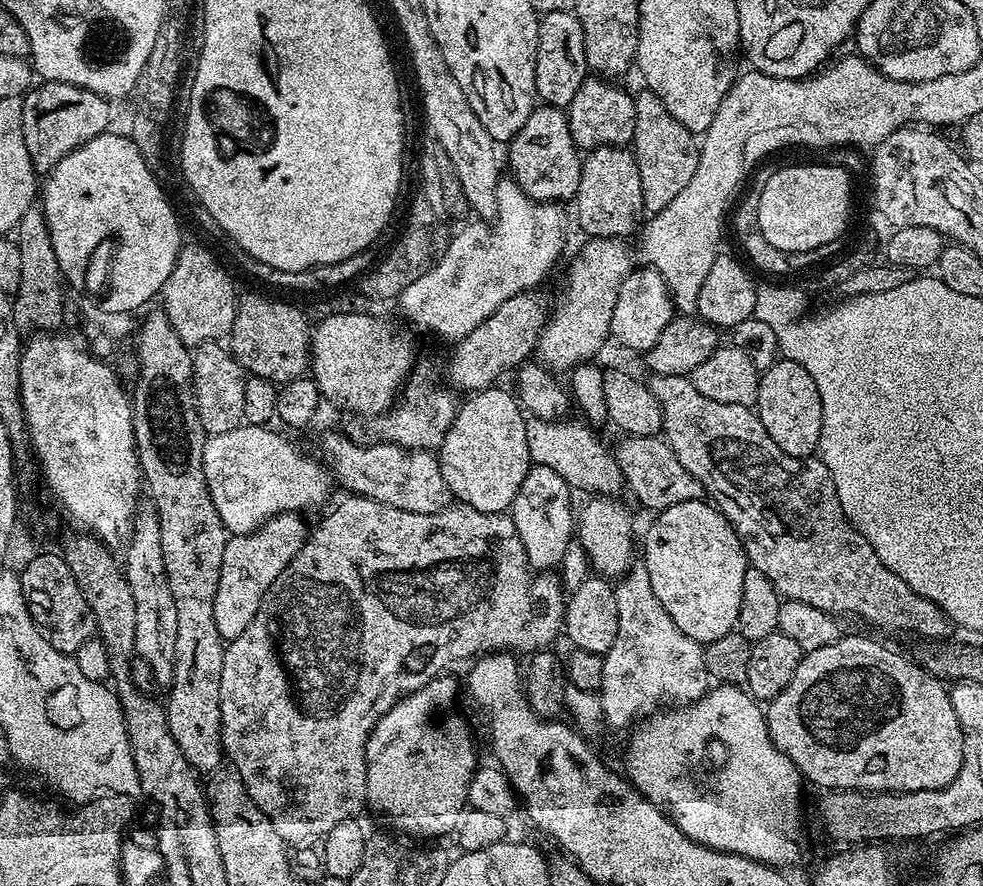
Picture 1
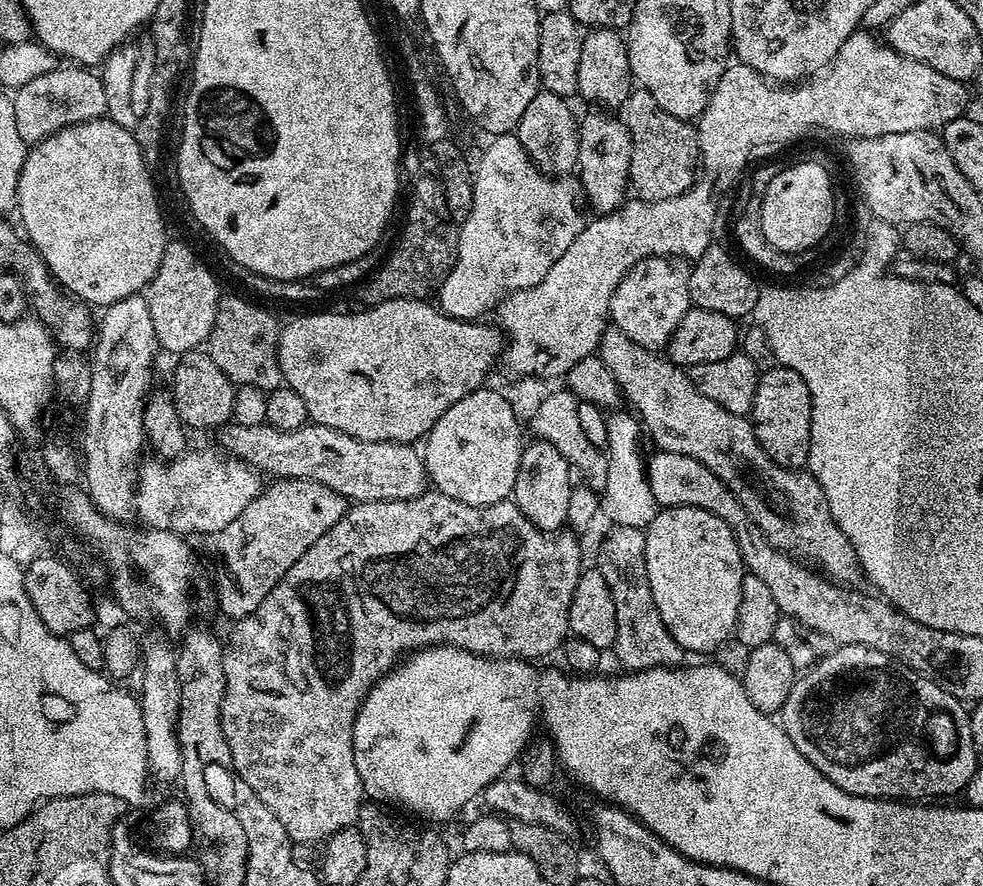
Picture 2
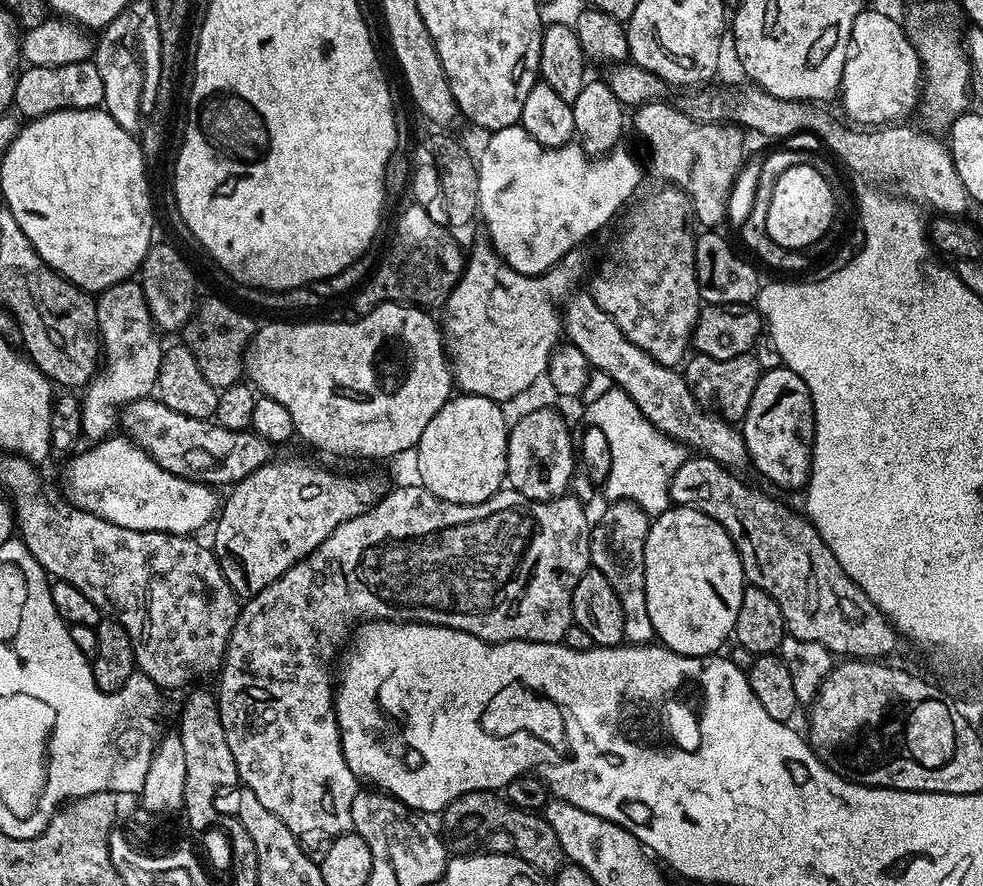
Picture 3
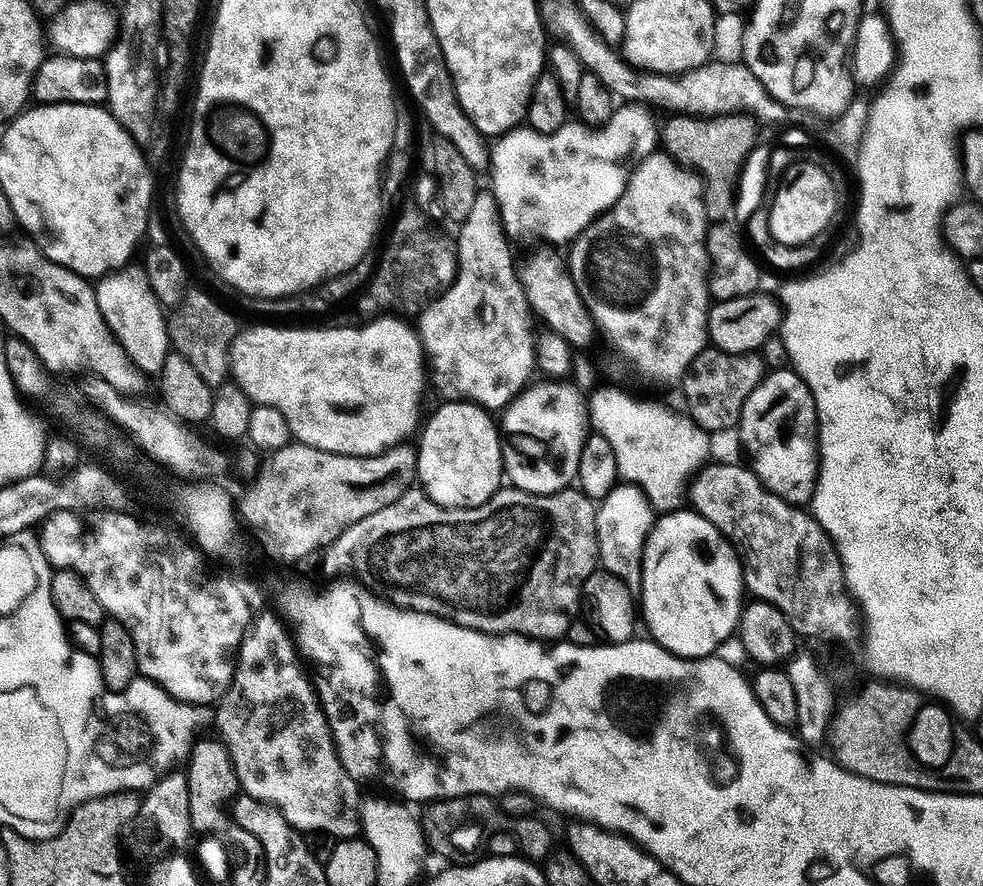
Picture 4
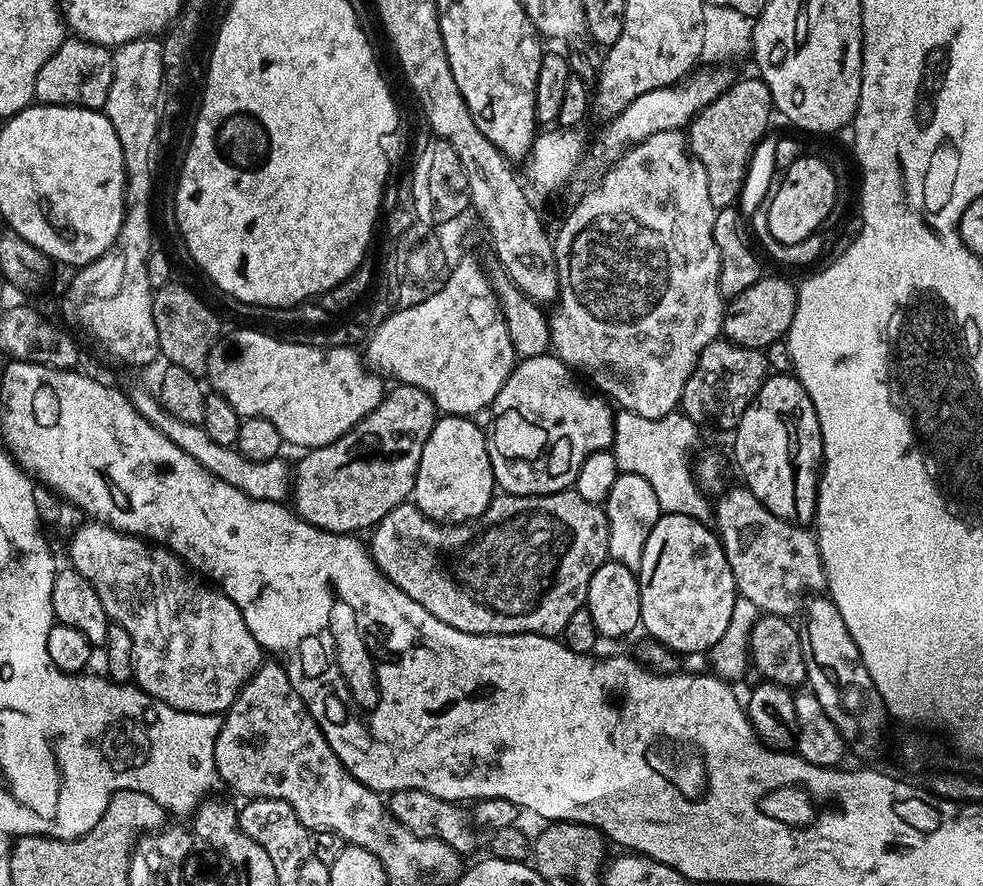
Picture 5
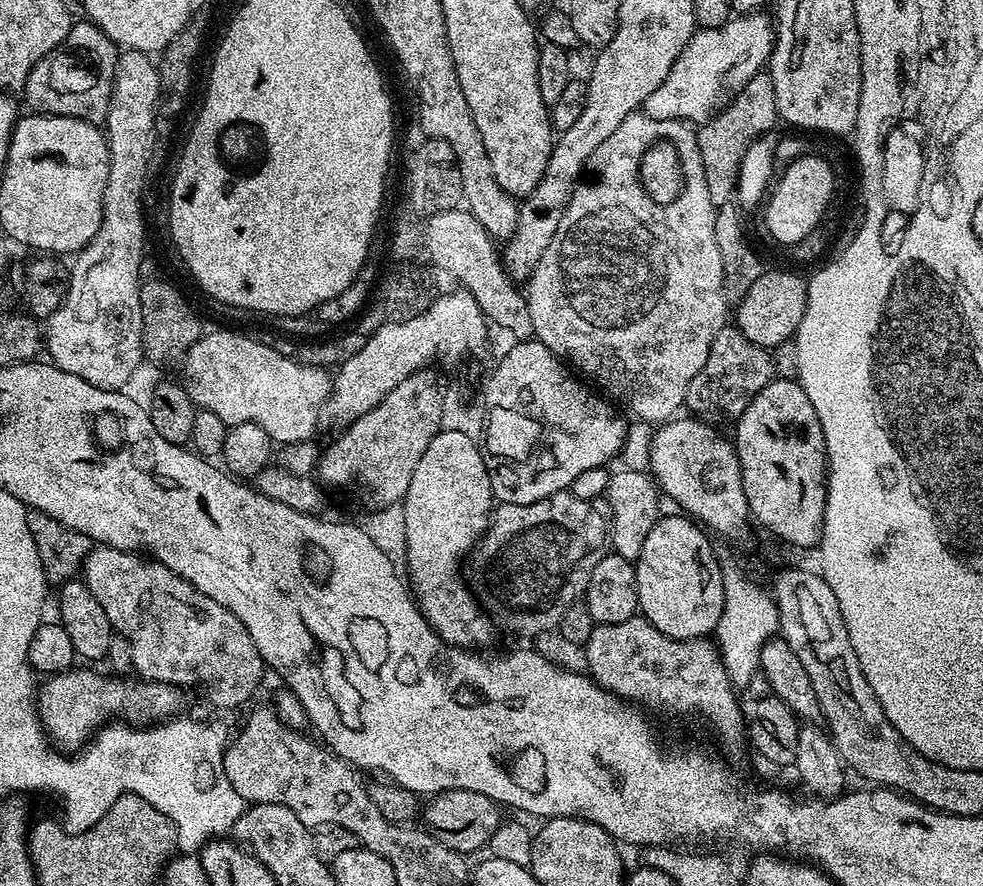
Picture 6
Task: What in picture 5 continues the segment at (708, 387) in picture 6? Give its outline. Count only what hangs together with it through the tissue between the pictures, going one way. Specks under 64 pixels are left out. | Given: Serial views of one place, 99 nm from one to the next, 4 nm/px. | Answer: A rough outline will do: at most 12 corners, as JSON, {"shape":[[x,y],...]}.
{"shape":[[761,349],[702,350],[682,412],[734,430],[769,375]]}

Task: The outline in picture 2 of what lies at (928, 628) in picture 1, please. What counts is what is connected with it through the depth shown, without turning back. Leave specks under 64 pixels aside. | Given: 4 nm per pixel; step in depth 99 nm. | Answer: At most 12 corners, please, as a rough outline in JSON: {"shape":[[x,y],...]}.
{"shape":[[605,328],[598,355],[657,449],[702,462],[776,549],[859,585],[807,470],[778,466],[663,355]]}

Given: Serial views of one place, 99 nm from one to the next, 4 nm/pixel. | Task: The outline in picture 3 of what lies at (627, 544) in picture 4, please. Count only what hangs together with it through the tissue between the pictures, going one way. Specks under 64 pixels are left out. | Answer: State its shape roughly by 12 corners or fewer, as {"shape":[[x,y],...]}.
{"shape":[[618,500],[592,524],[590,564],[614,586],[629,644],[654,633],[646,610],[650,516]]}

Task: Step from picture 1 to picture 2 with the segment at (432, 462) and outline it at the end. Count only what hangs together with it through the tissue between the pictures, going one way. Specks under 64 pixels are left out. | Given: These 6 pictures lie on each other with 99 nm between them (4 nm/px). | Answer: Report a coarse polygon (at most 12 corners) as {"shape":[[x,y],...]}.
{"shape":[[311,422],[219,429],[265,477],[349,502],[413,500],[430,484],[411,444]]}

